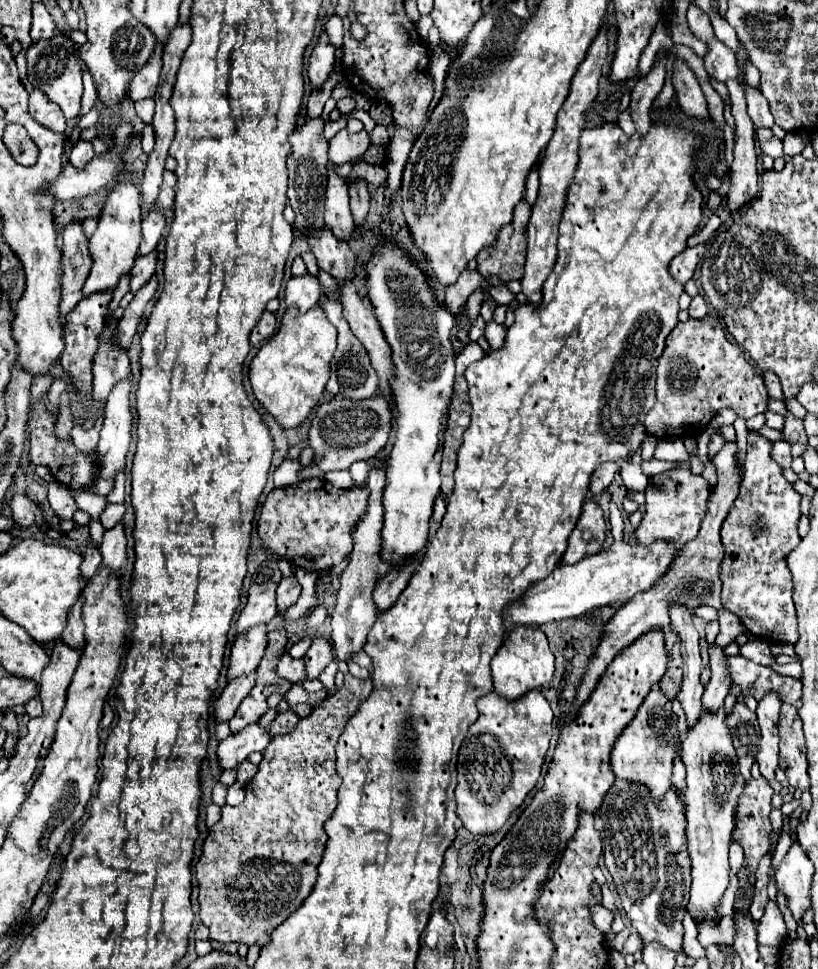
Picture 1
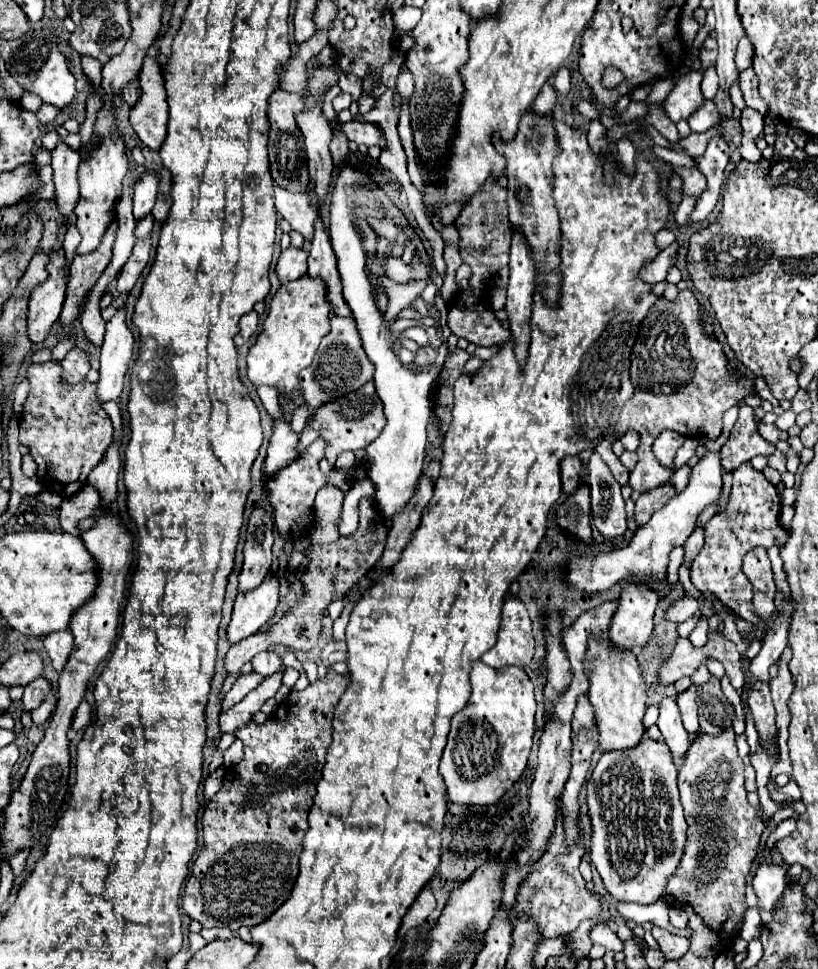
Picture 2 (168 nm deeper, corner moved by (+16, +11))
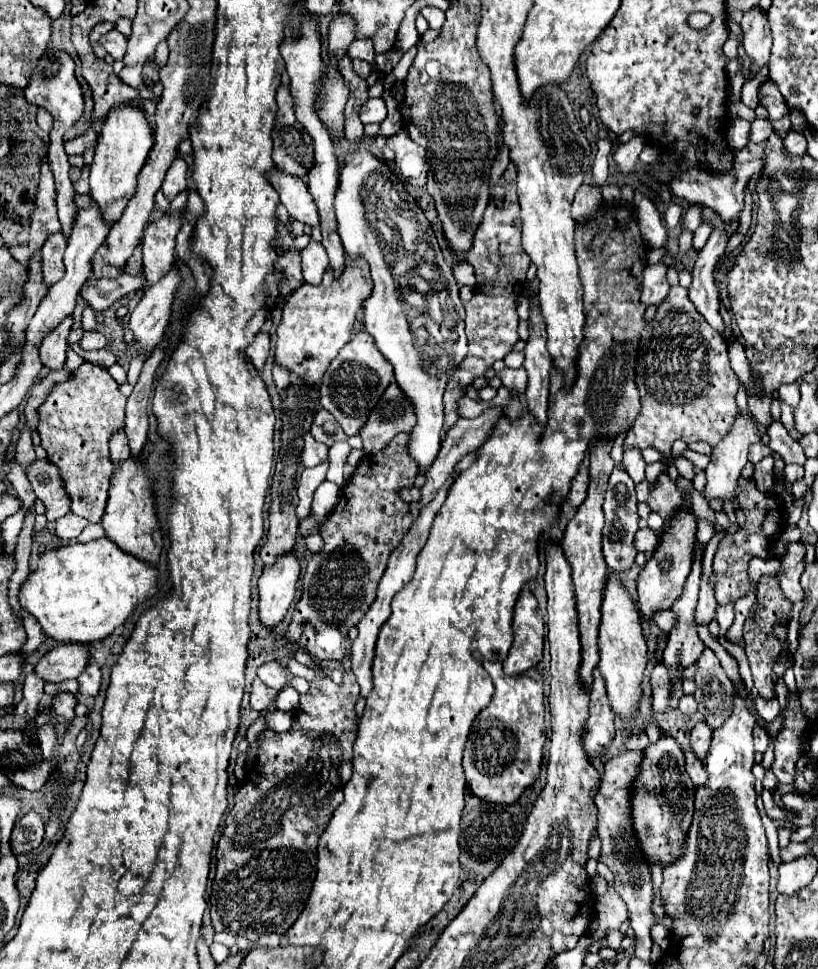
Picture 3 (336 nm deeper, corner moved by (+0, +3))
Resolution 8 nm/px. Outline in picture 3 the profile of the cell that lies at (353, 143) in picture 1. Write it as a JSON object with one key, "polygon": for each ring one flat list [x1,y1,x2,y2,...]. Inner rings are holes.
{"polygon":[[404,130,390,136,388,146,396,152,396,166,402,178,412,186,424,186,428,176,428,160,424,148,418,146]]}

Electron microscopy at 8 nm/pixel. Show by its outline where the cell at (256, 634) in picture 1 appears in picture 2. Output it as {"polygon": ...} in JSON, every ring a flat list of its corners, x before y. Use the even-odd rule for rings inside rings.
{"polygon":[[268,576,260,588,236,596,232,620,226,630,230,644,238,644,240,640,256,634,260,626,268,622,278,606,278,586,278,580,274,576]]}

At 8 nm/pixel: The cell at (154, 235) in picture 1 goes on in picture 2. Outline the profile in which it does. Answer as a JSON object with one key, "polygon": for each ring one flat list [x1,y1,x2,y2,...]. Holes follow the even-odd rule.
{"polygon":[[146,172,142,176,142,182,136,184,136,192,134,192,136,220,142,220,152,212,152,206,156,202,156,194,158,194,158,176,156,176,156,172]]}

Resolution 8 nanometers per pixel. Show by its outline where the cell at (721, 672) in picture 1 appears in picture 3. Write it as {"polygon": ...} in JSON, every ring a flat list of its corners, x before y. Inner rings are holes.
{"polygon":[[698,722,698,724,692,728,692,736,690,736,690,748,694,750,696,758,704,760,708,748,710,748,710,740,712,740,712,730,708,728,708,724]]}

